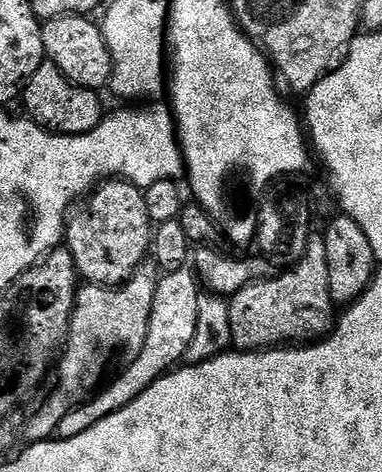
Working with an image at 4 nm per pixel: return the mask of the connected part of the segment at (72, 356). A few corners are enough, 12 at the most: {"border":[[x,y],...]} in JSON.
{"border":[[158,278],[78,288],[57,390],[26,419],[48,441],[102,384],[105,364],[147,340]]}

